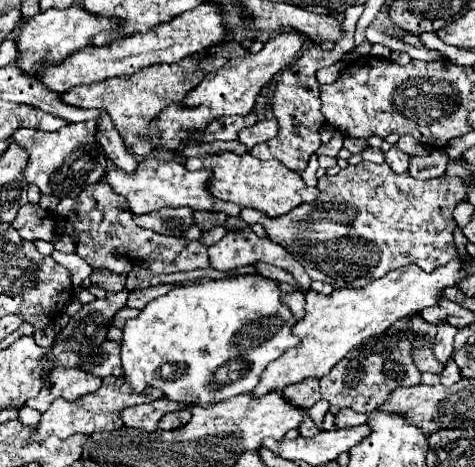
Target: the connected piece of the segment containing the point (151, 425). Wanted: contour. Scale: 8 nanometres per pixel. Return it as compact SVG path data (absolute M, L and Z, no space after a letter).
M162 397L162 399L156 399L152 403L128 407L120 413L120 417L124 421L124 427L138 427L144 431L156 431L160 417L166 413L178 411L178 409L184 409L184 405L178 405L178 403Z

